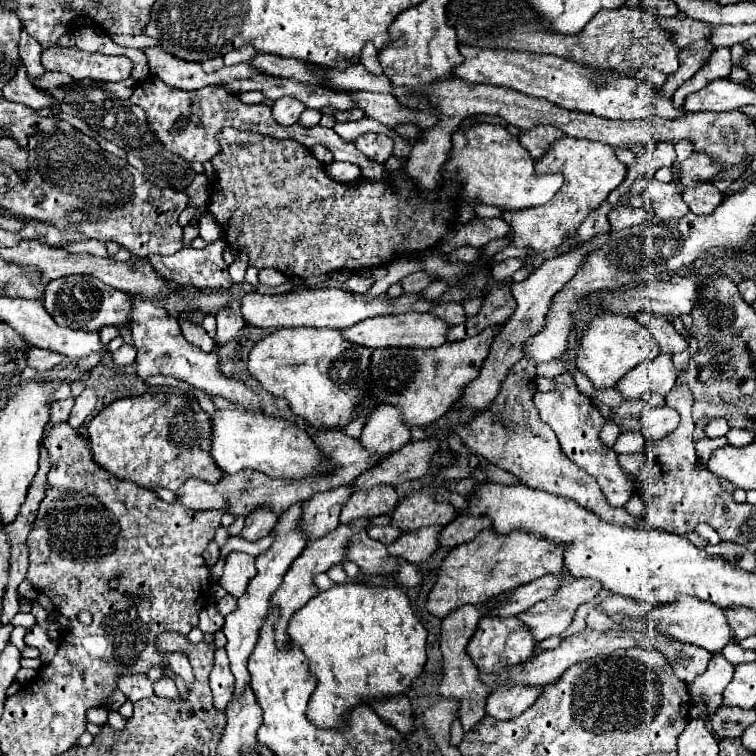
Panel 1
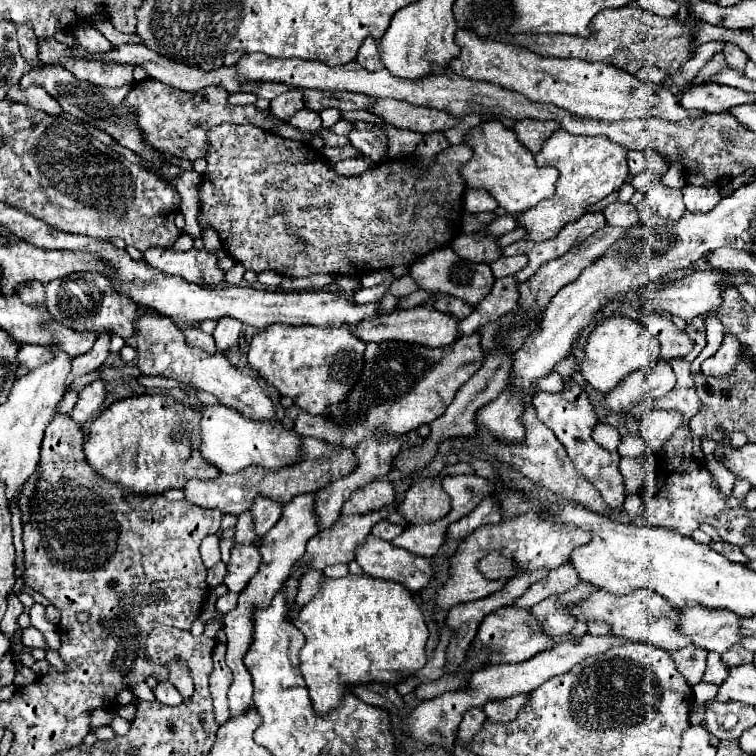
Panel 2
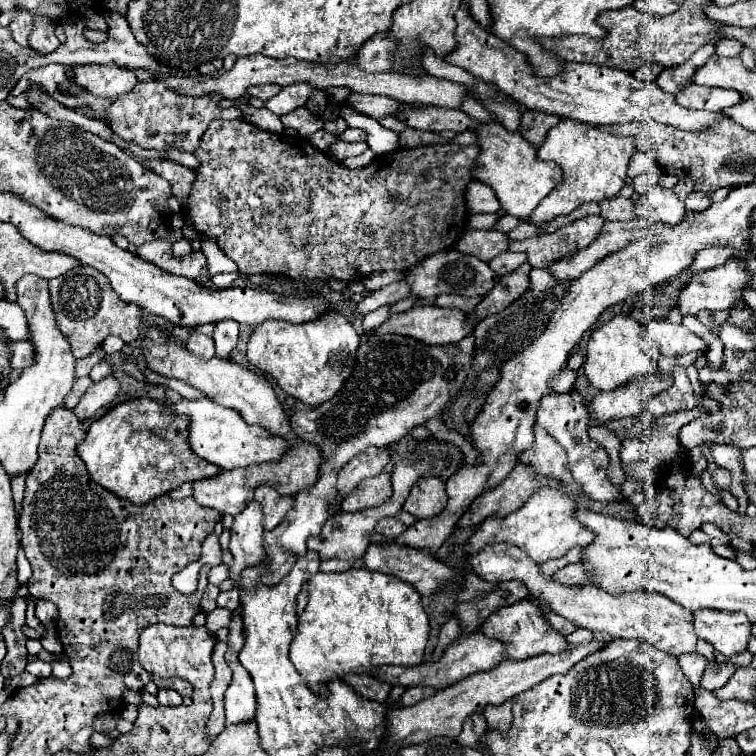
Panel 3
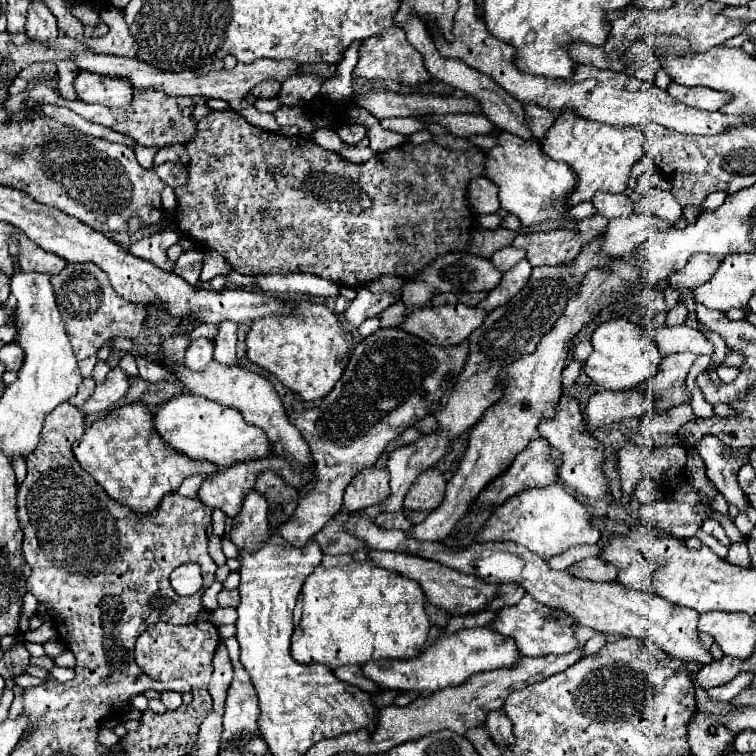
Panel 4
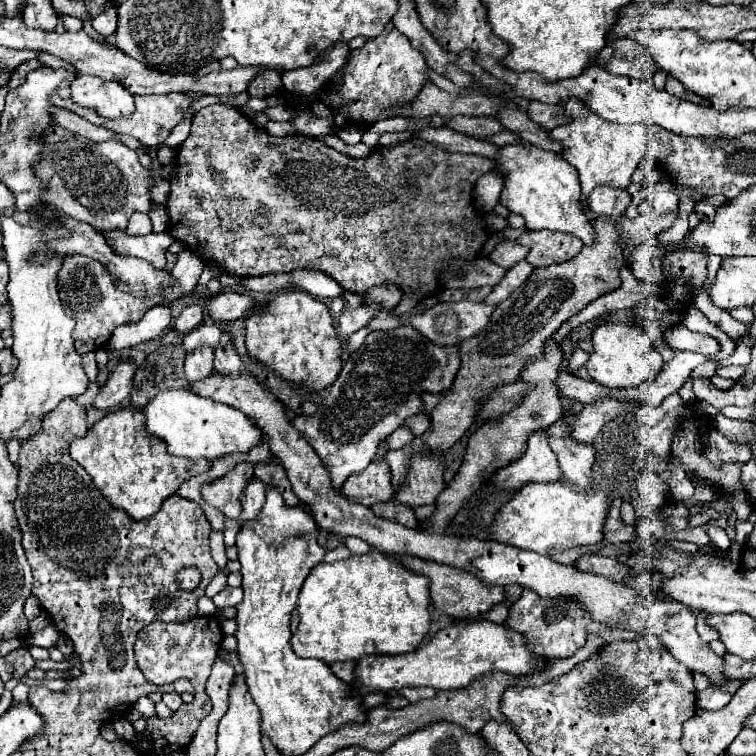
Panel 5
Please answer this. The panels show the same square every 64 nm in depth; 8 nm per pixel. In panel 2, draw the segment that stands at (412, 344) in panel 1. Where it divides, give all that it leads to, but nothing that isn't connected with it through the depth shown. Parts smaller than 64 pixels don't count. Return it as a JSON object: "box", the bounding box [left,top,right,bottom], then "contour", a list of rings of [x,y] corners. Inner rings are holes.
{"box":[350,306,458,348],"contour":[[[416,306],[408,310],[394,310],[390,314],[382,314],[370,320],[362,320],[354,328],[350,326],[350,332],[362,342],[396,340],[396,342],[414,342],[414,344],[422,344],[428,348],[438,348],[438,346],[448,346],[458,338],[456,328],[458,328],[458,320],[454,316],[442,314],[428,306]]]}

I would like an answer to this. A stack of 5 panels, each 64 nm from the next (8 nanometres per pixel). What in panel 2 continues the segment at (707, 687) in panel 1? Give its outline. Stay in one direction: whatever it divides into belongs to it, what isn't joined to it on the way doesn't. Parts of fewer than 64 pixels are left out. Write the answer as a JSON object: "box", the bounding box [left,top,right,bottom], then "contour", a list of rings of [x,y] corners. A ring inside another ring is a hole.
{"box":[702,652,728,684],"contour":[[[708,652],[708,666],[706,666],[706,672],[702,676],[702,682],[710,682],[710,684],[724,684],[726,678],[728,678],[728,666],[722,662],[720,654],[714,654],[714,652]]]}

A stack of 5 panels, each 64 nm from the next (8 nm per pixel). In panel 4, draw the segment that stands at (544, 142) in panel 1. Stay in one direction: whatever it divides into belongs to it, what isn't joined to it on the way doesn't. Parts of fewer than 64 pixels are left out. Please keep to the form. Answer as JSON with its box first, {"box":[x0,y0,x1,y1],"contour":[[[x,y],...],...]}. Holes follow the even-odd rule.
{"box":[524,104,560,140],"contour":[[[534,104],[524,106],[524,112],[526,112],[526,126],[530,128],[530,132],[536,140],[542,140],[546,136],[546,132],[550,130],[550,126],[560,116],[558,110],[544,110],[544,108],[534,106]]]}

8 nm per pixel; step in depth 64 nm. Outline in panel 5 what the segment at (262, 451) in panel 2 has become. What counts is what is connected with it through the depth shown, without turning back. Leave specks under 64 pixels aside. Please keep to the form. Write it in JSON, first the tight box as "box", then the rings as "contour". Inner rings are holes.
{"box":[144,388,264,462],"contour":[[[190,388],[160,392],[154,400],[148,402],[144,414],[146,414],[148,432],[164,440],[170,454],[192,458],[192,460],[206,458],[212,462],[236,452],[246,454],[250,448],[260,446],[264,440],[262,430],[258,430],[246,418],[246,414],[226,404],[214,402],[210,398],[202,398],[194,394]]]}

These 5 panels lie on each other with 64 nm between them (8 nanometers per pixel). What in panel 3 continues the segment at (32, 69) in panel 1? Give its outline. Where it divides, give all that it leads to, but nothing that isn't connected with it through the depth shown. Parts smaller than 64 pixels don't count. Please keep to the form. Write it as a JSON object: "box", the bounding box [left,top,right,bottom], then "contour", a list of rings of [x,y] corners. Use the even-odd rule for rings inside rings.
{"box":[8,10,34,48],"contour":[[[20,10],[20,14],[16,14],[16,18],[12,20],[12,24],[10,24],[8,28],[12,30],[14,40],[16,40],[20,46],[30,48],[28,36],[30,36],[30,30],[34,28],[34,18],[32,18],[26,10]]]}

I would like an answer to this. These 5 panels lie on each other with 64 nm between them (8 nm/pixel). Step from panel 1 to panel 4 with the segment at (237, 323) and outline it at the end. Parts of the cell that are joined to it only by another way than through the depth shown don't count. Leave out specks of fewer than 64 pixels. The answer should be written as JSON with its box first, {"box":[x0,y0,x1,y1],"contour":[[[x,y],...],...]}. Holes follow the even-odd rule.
{"box":[214,322,238,366],"contour":[[[222,322],[218,326],[218,334],[214,336],[214,360],[226,366],[236,364],[236,330],[238,324],[234,322]]]}

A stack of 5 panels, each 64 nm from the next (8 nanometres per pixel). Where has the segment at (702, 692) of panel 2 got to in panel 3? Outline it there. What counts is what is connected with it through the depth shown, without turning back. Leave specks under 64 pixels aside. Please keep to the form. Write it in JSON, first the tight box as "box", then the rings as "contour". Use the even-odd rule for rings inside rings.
{"box":[700,664,736,692],"contour":[[[718,664],[718,668],[708,668],[700,680],[700,688],[714,692],[720,686],[726,684],[726,680],[732,676],[732,672],[736,670],[736,666],[732,664]]]}

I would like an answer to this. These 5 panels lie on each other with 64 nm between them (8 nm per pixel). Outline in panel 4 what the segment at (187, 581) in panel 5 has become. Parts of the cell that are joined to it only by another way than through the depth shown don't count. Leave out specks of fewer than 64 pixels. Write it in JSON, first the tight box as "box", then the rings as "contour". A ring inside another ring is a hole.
{"box":[170,563,202,596],"contour":[[[187,563],[175,569],[170,575],[172,588],[180,596],[191,596],[200,590],[202,586],[202,575],[200,566],[196,563]],[[182,580],[189,584],[182,586]]]}

